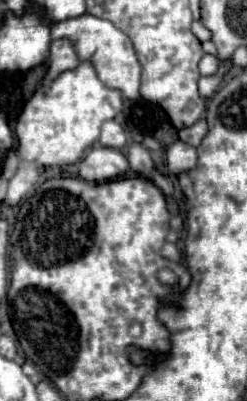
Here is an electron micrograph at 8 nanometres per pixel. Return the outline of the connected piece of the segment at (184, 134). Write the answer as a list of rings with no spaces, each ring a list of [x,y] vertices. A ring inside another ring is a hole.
[[[199,119],[191,127],[181,129],[179,131],[179,139],[185,141],[185,143],[189,143],[189,145],[193,145],[193,147],[197,147],[201,143],[201,139],[205,137],[205,133],[207,133],[207,123],[205,123],[205,119]]]

